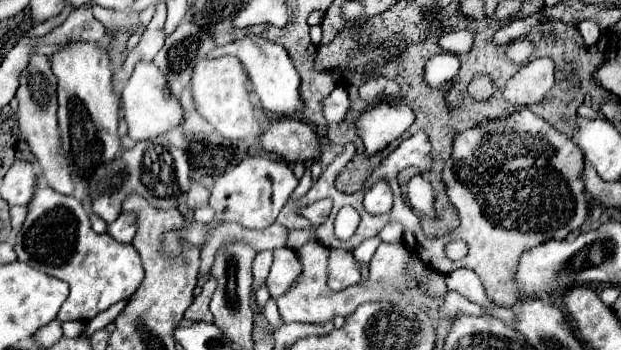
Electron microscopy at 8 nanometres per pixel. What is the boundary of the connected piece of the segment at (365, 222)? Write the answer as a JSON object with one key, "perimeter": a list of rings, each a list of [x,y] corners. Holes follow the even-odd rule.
{"perimeter":[[[529,109],[515,111],[511,117],[505,119],[479,123],[477,127],[463,131],[463,157],[461,155],[449,157],[443,169],[443,183],[447,187],[449,201],[457,207],[461,217],[459,229],[455,229],[451,235],[439,239],[427,239],[421,231],[417,215],[409,205],[403,203],[401,189],[397,185],[397,173],[411,166],[418,167],[421,172],[426,172],[433,166],[431,143],[426,133],[422,132],[422,136],[417,136],[417,143],[413,143],[413,137],[405,139],[387,159],[381,161],[381,165],[373,171],[373,175],[367,181],[367,187],[379,179],[385,179],[391,185],[393,209],[389,215],[377,215],[377,217],[367,215],[361,203],[365,189],[353,195],[343,195],[335,189],[335,177],[337,177],[337,159],[335,159],[313,183],[313,187],[307,191],[305,197],[301,197],[299,201],[289,201],[283,207],[283,211],[277,217],[277,223],[281,223],[287,229],[307,229],[309,221],[297,211],[307,203],[315,203],[327,197],[333,201],[333,209],[329,219],[315,227],[317,241],[329,249],[353,251],[361,241],[377,235],[387,223],[397,221],[403,225],[403,243],[407,245],[411,255],[419,257],[425,265],[437,269],[439,273],[451,273],[461,267],[473,269],[481,277],[487,295],[497,305],[513,307],[513,303],[519,297],[519,285],[515,281],[515,273],[523,251],[537,247],[545,241],[551,241],[555,237],[565,239],[571,231],[577,231],[587,217],[585,187],[581,175],[583,153],[579,151],[579,147],[575,147],[575,143],[567,135],[555,131],[545,119],[541,119]],[[343,205],[351,205],[361,213],[361,229],[357,229],[357,233],[349,241],[339,241],[331,231],[333,219]],[[457,239],[467,243],[469,251],[463,259],[451,261],[445,255],[445,245]]]}

